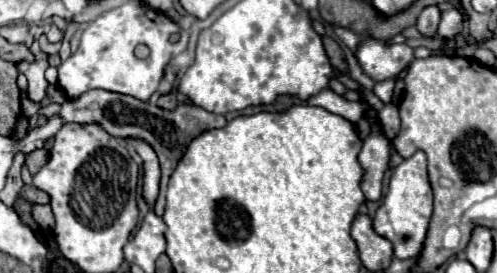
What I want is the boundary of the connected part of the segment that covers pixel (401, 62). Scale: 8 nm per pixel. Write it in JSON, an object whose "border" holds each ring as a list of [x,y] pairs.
{"border":[[[365,38],[357,48],[359,66],[373,80],[381,82],[385,78],[397,76],[413,60],[413,48],[407,44],[385,44],[383,40]]]}

